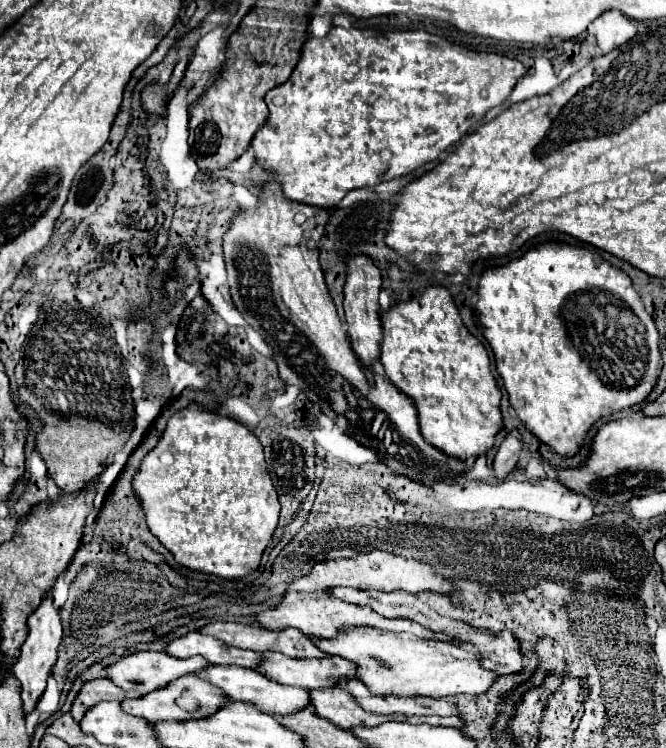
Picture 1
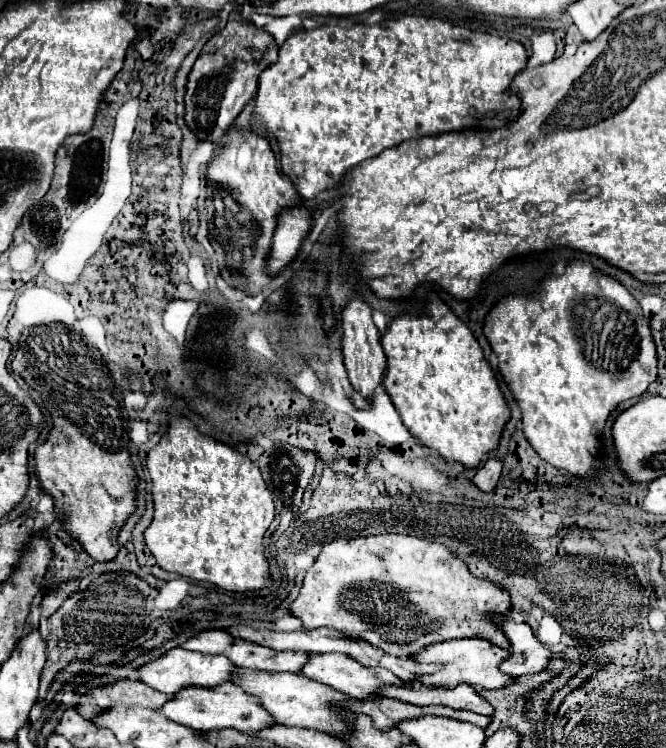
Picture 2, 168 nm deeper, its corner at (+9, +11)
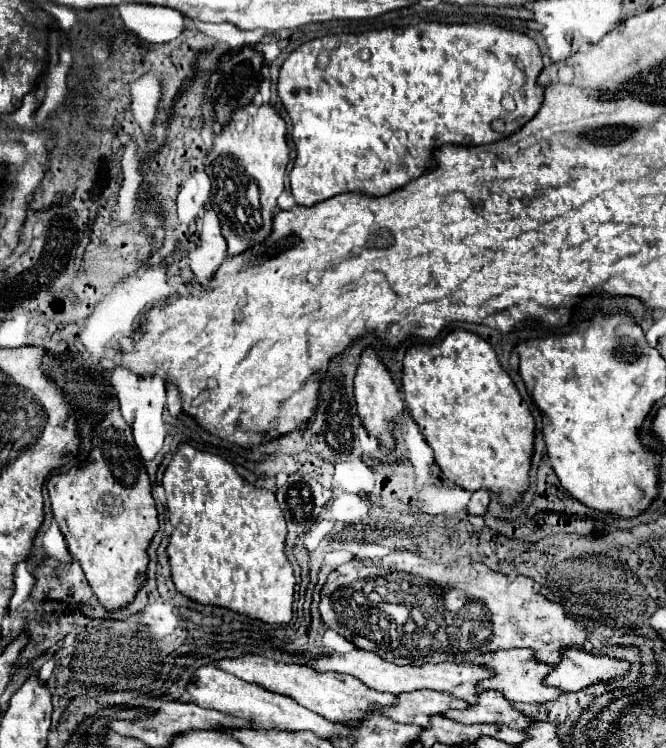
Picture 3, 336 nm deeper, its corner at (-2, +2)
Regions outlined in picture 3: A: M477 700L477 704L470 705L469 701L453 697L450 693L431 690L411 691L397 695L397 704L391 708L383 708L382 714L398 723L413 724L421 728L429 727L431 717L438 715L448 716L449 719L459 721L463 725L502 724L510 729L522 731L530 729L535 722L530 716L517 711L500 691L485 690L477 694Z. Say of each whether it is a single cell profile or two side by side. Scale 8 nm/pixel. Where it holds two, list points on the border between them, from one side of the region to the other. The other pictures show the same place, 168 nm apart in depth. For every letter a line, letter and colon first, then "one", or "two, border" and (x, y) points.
A: two, border (471, 705), (463, 709), (451, 708), (445, 715)

